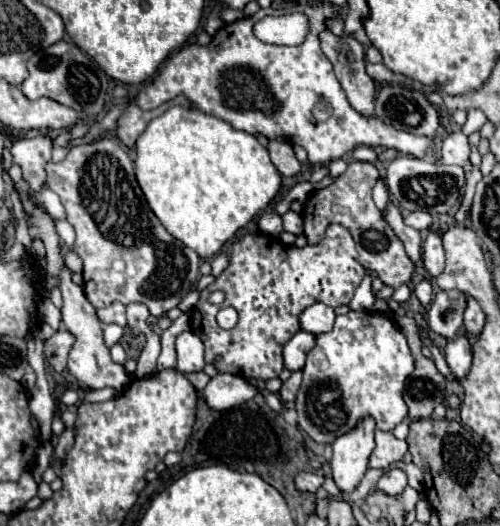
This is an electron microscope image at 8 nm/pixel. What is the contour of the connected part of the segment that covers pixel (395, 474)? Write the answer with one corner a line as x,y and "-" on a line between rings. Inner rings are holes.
390,468
388,472
382,474
382,478
376,484
378,490
382,490
382,492
386,492
390,496
400,494
404,490
404,486
406,486
406,474
400,468

